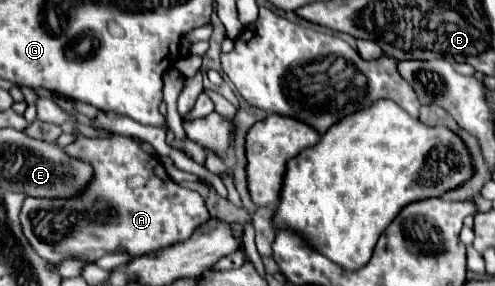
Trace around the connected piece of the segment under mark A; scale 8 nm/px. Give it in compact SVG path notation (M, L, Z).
M73 132L75 142L65 146L65 154L91 164L91 182L75 198L25 198L21 210L23 234L35 252L49 262L63 258L83 258L95 262L103 254L123 252L143 256L175 242L185 242L201 222L211 216L203 198L167 178L157 156L145 154L133 138L109 136L87 138Z

